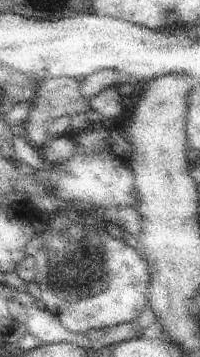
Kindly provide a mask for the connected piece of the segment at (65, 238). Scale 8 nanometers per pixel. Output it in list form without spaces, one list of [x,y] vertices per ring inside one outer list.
[[[71,201],[71,208],[63,208],[48,214],[47,231],[38,237],[39,251],[34,256],[36,265],[35,282],[41,289],[41,299],[46,312],[55,316],[69,332],[87,336],[91,331],[107,330],[121,324],[137,321],[149,304],[150,269],[142,252],[130,246],[129,239],[113,238],[107,233],[107,224],[123,229],[123,218],[141,218],[136,208],[119,206],[91,206],[88,208]]]

